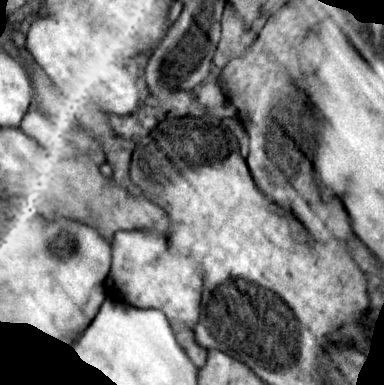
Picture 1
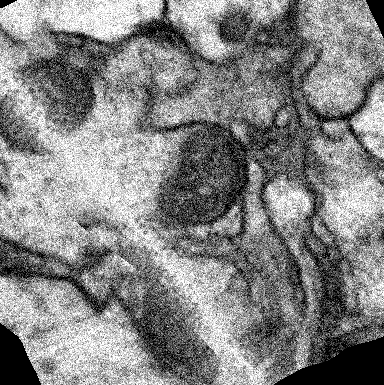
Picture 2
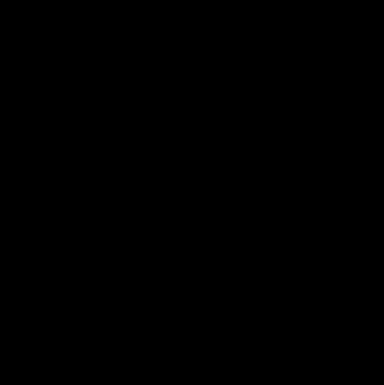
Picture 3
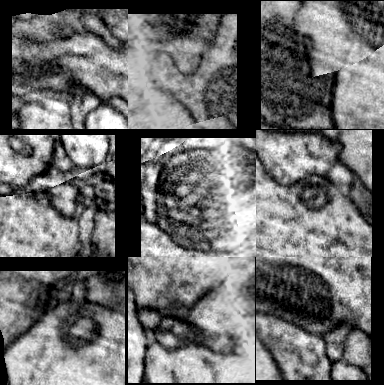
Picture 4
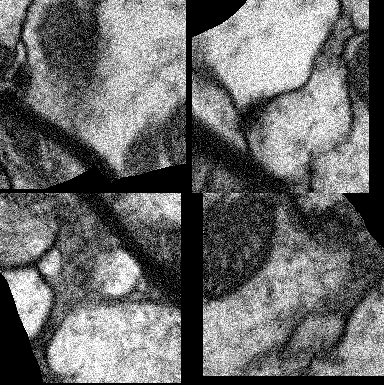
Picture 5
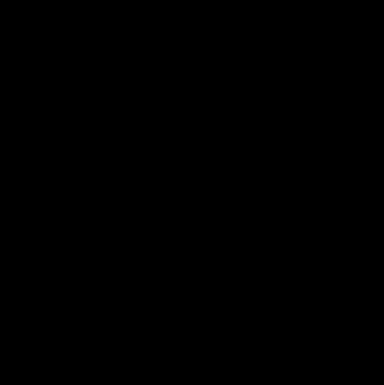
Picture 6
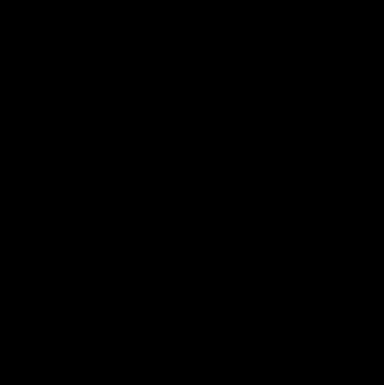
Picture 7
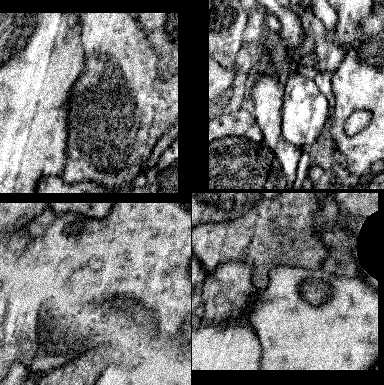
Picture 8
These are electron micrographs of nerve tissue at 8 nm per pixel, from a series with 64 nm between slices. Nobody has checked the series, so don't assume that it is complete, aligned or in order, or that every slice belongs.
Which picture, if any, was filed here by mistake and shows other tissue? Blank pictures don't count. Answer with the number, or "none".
none

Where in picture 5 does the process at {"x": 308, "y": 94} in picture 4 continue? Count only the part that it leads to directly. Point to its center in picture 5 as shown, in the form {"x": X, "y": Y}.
{"x": 47, "y": 93}

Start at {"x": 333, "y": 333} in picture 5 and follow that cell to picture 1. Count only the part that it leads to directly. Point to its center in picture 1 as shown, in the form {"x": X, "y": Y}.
{"x": 330, "y": 220}

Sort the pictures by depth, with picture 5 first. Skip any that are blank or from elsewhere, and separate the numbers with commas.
5, 1, 2, 8, 4

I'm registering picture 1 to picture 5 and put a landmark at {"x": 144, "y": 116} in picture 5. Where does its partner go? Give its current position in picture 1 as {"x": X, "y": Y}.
{"x": 359, "y": 68}

